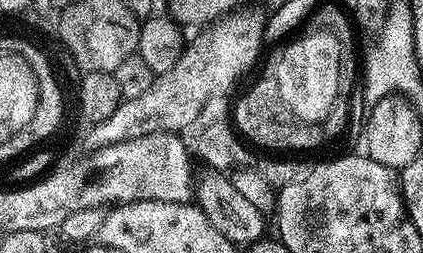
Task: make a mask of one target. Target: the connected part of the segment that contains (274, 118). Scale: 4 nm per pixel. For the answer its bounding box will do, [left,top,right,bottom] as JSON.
[231,74,326,154]

